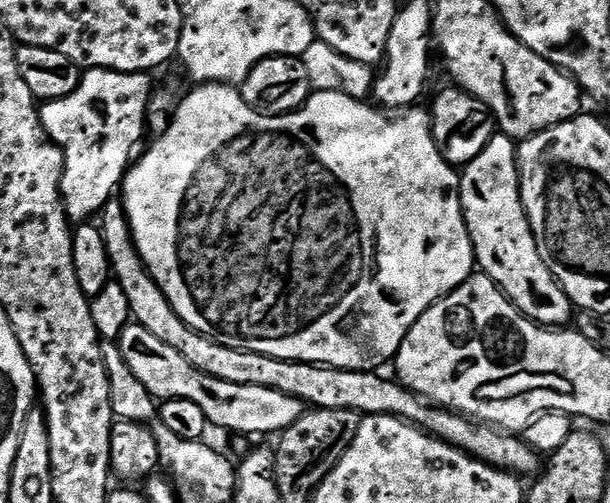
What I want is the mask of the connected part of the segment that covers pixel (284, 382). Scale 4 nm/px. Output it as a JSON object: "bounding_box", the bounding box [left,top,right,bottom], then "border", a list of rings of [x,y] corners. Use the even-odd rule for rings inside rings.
{"bounding_box":[101,198,540,477],"border":[[[111,198],[101,212],[101,230],[107,246],[107,256],[111,262],[111,274],[114,282],[125,289],[129,297],[131,318],[138,326],[144,327],[153,337],[173,345],[189,365],[201,369],[207,375],[221,381],[233,381],[237,385],[261,385],[265,389],[277,389],[294,399],[300,399],[304,405],[315,409],[349,409],[360,415],[392,415],[407,423],[414,423],[421,431],[445,441],[454,447],[460,447],[482,463],[490,467],[499,467],[520,477],[535,477],[540,474],[540,452],[535,451],[518,434],[502,431],[490,423],[480,423],[457,411],[448,411],[446,407],[436,407],[414,395],[409,388],[394,378],[382,379],[375,371],[346,371],[336,367],[325,367],[318,363],[295,363],[292,359],[278,359],[261,353],[243,351],[226,347],[219,339],[210,339],[200,331],[194,331],[169,305],[165,293],[157,285],[150,271],[143,263],[139,250],[131,236],[131,226],[127,220],[127,210],[118,198]]]}

